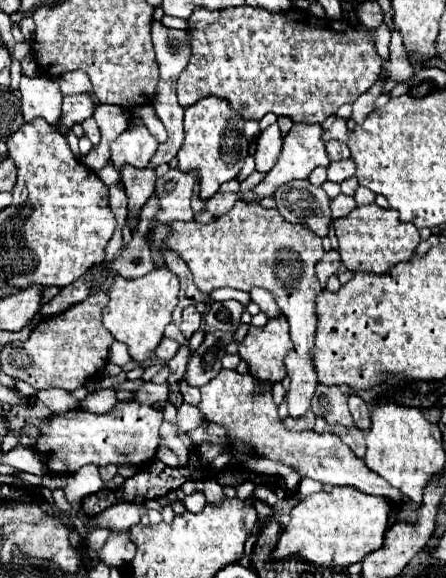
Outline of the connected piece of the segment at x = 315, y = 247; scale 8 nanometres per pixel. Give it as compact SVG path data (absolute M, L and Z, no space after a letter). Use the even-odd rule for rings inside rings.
M237 201L229 213L211 223L169 223L169 237L163 247L175 251L187 263L195 285L203 293L211 293L221 287L247 293L253 287L263 287L273 293L279 309L287 317L293 341L293 351L285 357L287 377L291 381L287 395L289 417L303 417L317 387L317 373L309 351L313 349L317 329L315 297L321 293L321 285L315 277L315 265L323 255L321 239L305 225L287 223L275 209L265 209L259 203Z

